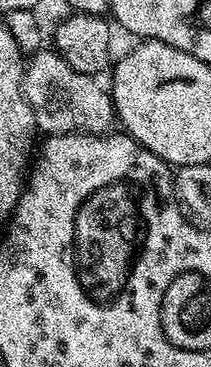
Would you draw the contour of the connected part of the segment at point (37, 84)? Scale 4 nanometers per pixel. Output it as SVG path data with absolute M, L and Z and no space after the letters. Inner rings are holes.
M42 48L34 53L24 67L23 93L31 109L34 110L36 127L46 135L59 135L61 133L89 132L92 135L106 133L114 123L114 103L108 89L97 82L95 76L81 74L73 70L62 55L54 49Z

